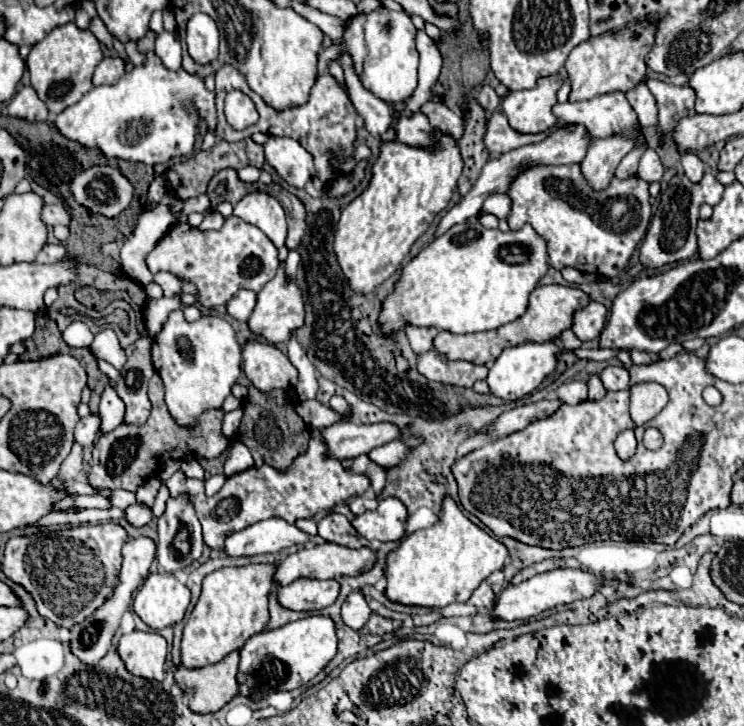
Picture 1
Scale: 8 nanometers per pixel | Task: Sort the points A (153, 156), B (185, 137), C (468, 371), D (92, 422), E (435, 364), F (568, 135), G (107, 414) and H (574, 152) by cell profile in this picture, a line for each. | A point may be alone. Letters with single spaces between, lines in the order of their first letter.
A B
C E
D
F H
G

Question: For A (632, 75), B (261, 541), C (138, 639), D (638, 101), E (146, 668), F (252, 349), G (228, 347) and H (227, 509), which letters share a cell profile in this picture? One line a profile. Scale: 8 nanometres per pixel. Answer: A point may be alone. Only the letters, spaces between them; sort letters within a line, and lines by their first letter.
A
B
C E
D
F
G
H

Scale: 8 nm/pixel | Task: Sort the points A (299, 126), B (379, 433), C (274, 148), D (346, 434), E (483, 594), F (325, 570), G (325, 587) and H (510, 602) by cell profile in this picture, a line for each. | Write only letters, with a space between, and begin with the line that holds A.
A
B D
C
E
F
G
H

